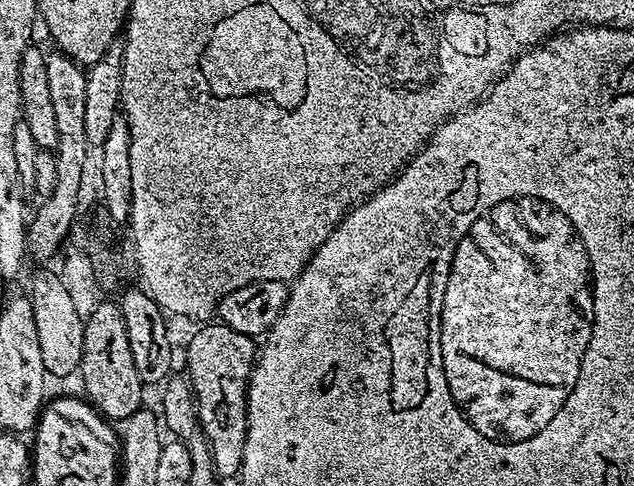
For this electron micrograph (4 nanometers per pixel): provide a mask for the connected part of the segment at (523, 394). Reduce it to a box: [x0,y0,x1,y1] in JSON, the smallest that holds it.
[448,365,534,441]

